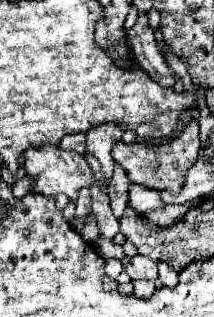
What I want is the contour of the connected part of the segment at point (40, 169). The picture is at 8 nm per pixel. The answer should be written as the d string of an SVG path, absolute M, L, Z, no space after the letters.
M45 144L39 148L27 148L25 150L25 172L33 180L33 192L43 194L43 196L57 196L65 194L69 200L77 200L77 192L83 186L91 186L95 182L93 170L87 164L85 156L79 156L77 152L67 152L61 150L55 144Z

